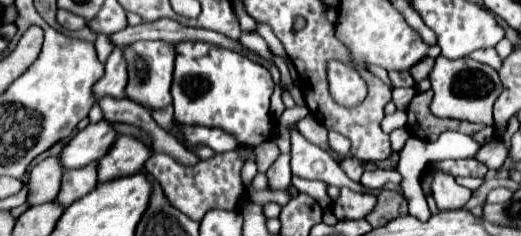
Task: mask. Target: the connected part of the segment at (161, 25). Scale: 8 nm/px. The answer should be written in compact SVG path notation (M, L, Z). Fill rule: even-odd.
M160 18L156 22L138 24L138 26L128 26L122 32L112 34L110 38L116 46L126 46L126 44L132 44L136 40L164 40L164 42L172 42L172 44L180 44L180 42L186 42L186 40L210 42L210 44L216 44L220 48L234 50L234 52L246 56L248 60L266 66L268 72L272 74L274 82L276 84L280 82L280 72L278 72L276 64L258 56L258 54L254 54L254 52L250 52L248 48L244 48L240 44L240 40L230 40L228 36L222 36L222 34L218 34L214 30L206 30L206 28L188 28L188 26L182 26L182 24L178 24L176 20L170 20L170 18Z

